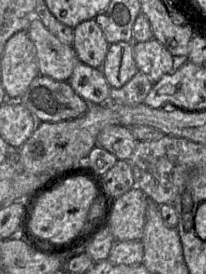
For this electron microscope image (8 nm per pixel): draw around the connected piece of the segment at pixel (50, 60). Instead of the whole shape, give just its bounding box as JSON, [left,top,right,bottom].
[28,17,79,82]

